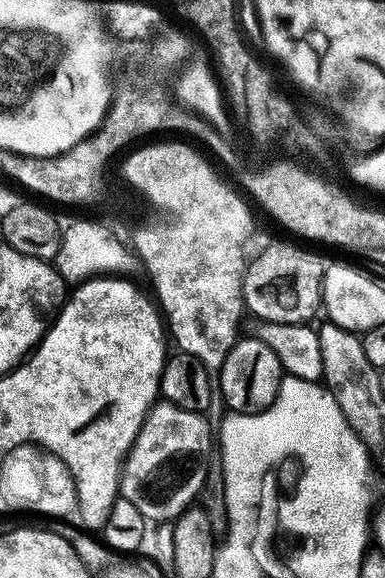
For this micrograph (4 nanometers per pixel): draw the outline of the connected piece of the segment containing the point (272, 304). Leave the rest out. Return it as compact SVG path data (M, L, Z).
M301 243L270 244L267 256L258 256L249 261L242 279L242 302L247 313L251 312L255 321L276 322L277 324L305 324L313 321L313 316L322 308L322 270L324 260L314 252L309 252Z

